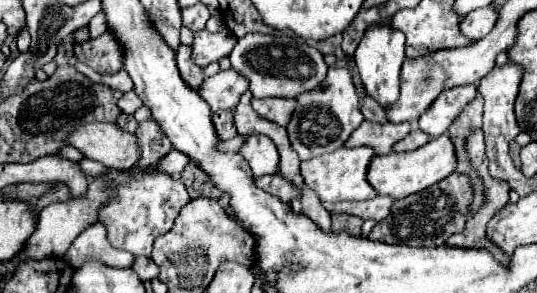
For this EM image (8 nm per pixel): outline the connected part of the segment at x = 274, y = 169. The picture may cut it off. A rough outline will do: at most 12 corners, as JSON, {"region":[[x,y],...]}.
{"region":[[266,135],[240,153],[256,177],[278,173],[278,149]]}

